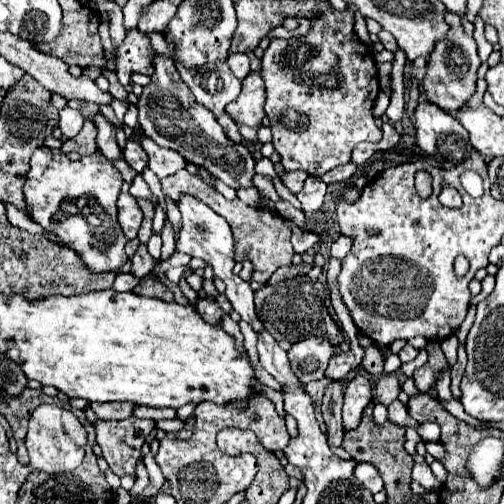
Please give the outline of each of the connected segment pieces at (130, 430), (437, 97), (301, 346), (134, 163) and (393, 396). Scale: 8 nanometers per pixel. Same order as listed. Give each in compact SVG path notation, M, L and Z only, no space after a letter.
M135 416L125 420L95 422L97 444L103 448L103 458L117 476L135 476L135 468L141 460L141 446L153 426L153 420L139 420Z
M457 14L445 16L447 24L451 26L451 32L445 36L445 40L437 42L435 50L427 58L427 74L423 78L423 88L427 94L427 100L437 104L439 108L453 112L467 104L467 100L475 94L477 84L477 68L481 66L481 60L477 56L477 44L471 36L463 32L461 20Z
M311 336L299 340L289 350L289 360L295 376L307 384L313 380L321 380L327 370L329 358L335 354L335 346L327 342L327 338Z
M127 140L127 146L125 146L125 150L123 150L123 158L125 158L127 164L129 164L133 170L137 170L137 172L143 172L143 168L147 166L147 154L145 154L145 150L141 148L141 144L135 142L135 140Z
M383 374L379 376L377 384L375 384L375 400L381 402L381 404L391 404L393 400L397 400L401 392L401 384L397 380L395 374Z

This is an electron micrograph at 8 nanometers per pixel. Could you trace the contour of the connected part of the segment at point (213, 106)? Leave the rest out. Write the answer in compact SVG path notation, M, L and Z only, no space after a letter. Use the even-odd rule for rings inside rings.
M225 62L217 64L205 64L199 68L183 68L181 64L175 64L181 78L191 88L195 100L211 110L215 118L219 118L225 112L225 106L233 102L241 92L241 80L235 78Z

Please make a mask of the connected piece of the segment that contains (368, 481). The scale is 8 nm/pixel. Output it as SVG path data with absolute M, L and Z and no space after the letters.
M359 462L357 466L355 466L355 478L371 492L371 494L377 494L377 492L381 492L383 490L383 480L381 480L381 476L379 476L379 472L375 470L375 466L371 466L371 464L363 464L363 462Z

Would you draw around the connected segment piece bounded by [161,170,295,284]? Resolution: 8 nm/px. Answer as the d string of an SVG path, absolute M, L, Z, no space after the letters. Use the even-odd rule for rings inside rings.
M179 170L177 174L163 178L161 186L163 186L163 192L173 198L173 202L179 200L181 192L187 192L187 194L193 194L193 196L201 198L207 206L211 206L217 214L221 214L231 224L231 230L233 230L233 236L235 236L235 242L237 242L235 260L241 262L245 254L251 258L251 262L253 262L253 276L251 278L253 280L265 284L277 268L291 266L291 260L295 256L295 250L293 250L293 244L291 244L291 230L279 218L277 212L271 212L271 210L265 210L265 208L253 210L253 208L245 206L241 200L229 202L217 190L209 188L205 182L201 182L195 174L187 172L187 170Z

